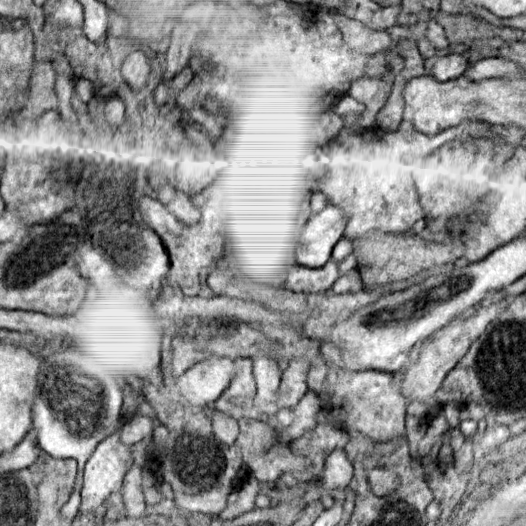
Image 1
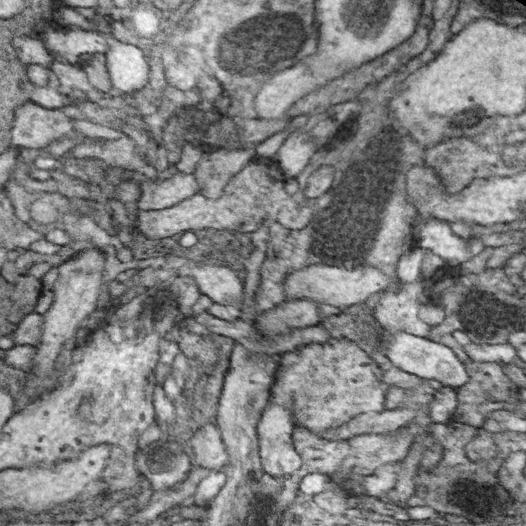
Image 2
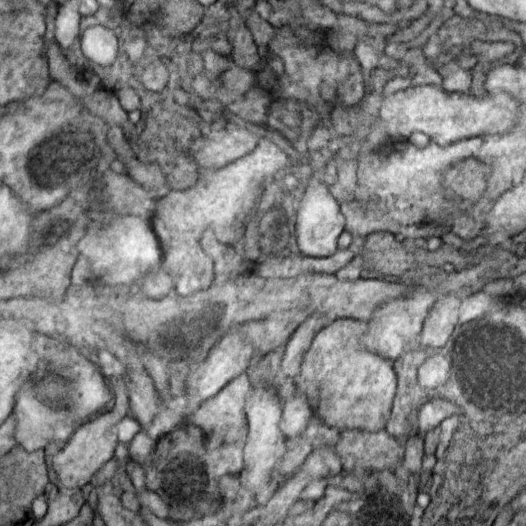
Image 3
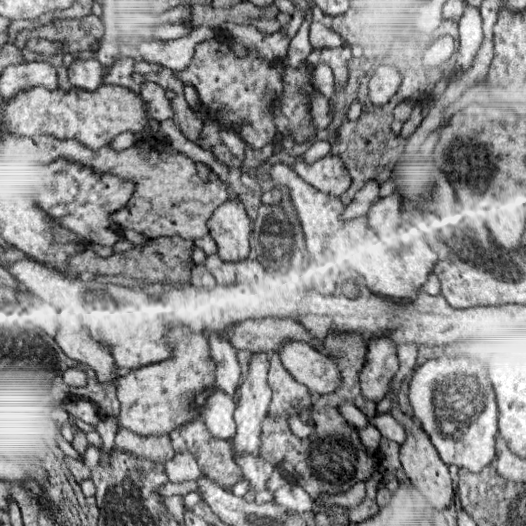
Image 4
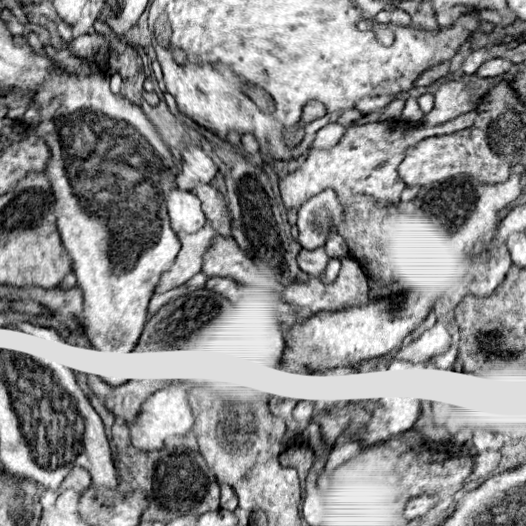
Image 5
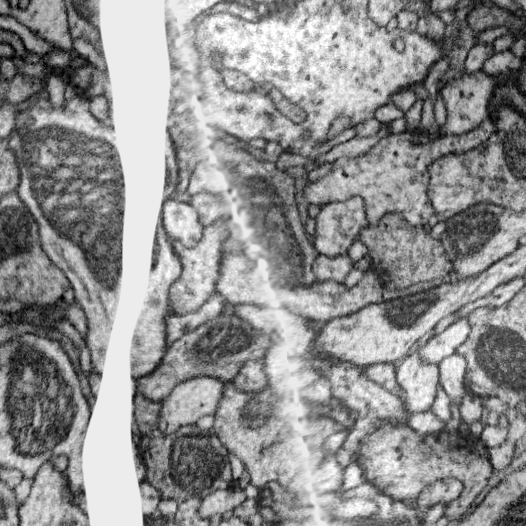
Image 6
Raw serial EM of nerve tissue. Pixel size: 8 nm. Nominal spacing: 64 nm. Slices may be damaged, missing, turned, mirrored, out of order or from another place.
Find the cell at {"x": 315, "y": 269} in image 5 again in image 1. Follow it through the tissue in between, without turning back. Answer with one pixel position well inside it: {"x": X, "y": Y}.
{"x": 299, "y": 279}

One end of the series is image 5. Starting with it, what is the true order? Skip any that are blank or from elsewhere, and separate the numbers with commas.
5, 6, 1, 4, 3, 2

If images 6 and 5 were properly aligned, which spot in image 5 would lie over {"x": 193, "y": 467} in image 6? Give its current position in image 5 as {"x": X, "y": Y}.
{"x": 179, "y": 488}

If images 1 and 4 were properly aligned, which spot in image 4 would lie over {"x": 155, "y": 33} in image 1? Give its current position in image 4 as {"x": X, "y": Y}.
{"x": 367, "y": 53}

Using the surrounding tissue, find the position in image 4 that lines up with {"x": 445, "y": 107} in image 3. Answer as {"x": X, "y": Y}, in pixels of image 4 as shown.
{"x": 94, "y": 108}

